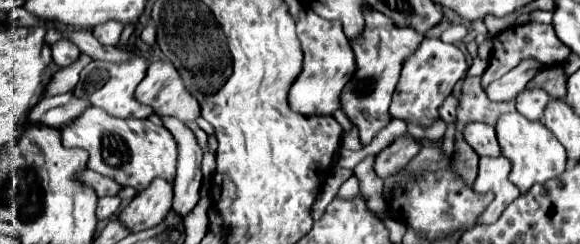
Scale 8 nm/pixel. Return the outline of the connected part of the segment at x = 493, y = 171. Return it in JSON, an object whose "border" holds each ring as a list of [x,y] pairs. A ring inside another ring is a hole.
{"border":[[[503,155],[481,157],[479,175],[473,187],[475,191],[493,191],[495,193],[495,199],[487,205],[487,211],[483,211],[479,217],[481,225],[495,223],[499,215],[503,213],[503,209],[521,195],[521,191],[507,179],[509,171],[511,171],[511,161],[503,159]]]}

